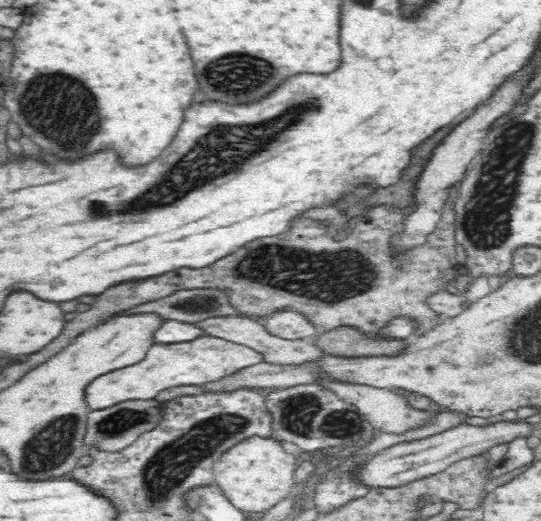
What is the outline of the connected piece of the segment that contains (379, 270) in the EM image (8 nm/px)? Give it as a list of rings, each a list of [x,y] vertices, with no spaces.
[[[386,206],[383,210],[375,208],[375,210],[371,210],[371,214],[363,214],[363,218],[359,217],[357,228],[351,230],[351,234],[347,234],[347,237],[333,235],[328,224],[319,226],[319,222],[307,222],[307,218],[295,218],[295,222],[291,222],[291,226],[287,226],[287,230],[283,230],[283,234],[273,234],[273,238],[263,238],[259,242],[251,242],[247,246],[241,246],[241,250],[237,254],[229,254],[207,268],[197,268],[197,270],[177,268],[177,270],[171,270],[161,276],[153,276],[153,278],[145,278],[145,280],[131,280],[131,282],[111,286],[109,290],[105,290],[101,294],[101,298],[97,298],[93,302],[93,306],[87,312],[75,314],[75,318],[65,324],[63,334],[59,334],[59,338],[49,342],[45,348],[35,352],[27,360],[21,360],[21,376],[27,374],[27,370],[31,370],[31,366],[37,366],[39,362],[45,362],[47,358],[51,358],[51,354],[57,354],[71,340],[80,336],[81,332],[87,332],[89,330],[87,326],[93,326],[95,322],[101,322],[115,312],[127,310],[131,306],[137,306],[137,304],[149,302],[149,300],[157,300],[161,296],[169,296],[169,294],[173,294],[177,290],[185,290],[185,288],[223,290],[223,293],[227,294],[227,301],[230,303],[231,309],[238,311],[239,315],[245,315],[247,318],[261,322],[271,318],[275,311],[297,310],[303,314],[314,315],[315,327],[320,330],[329,330],[335,326],[349,326],[367,334],[377,334],[384,331],[387,326],[391,326],[391,322],[407,320],[407,322],[412,322],[414,337],[430,333],[435,329],[435,326],[439,326],[443,322],[444,318],[431,309],[428,302],[435,296],[446,293],[447,286],[456,276],[456,246],[453,240],[455,213],[453,213],[453,208],[444,208],[441,220],[438,222],[437,228],[427,237],[426,244],[419,250],[415,250],[413,254],[409,254],[412,258],[407,261],[403,269],[397,269],[393,265],[393,261],[389,259],[386,240],[390,234],[395,234],[400,230],[400,220],[403,218],[403,214],[404,210],[401,209],[391,210]]]

